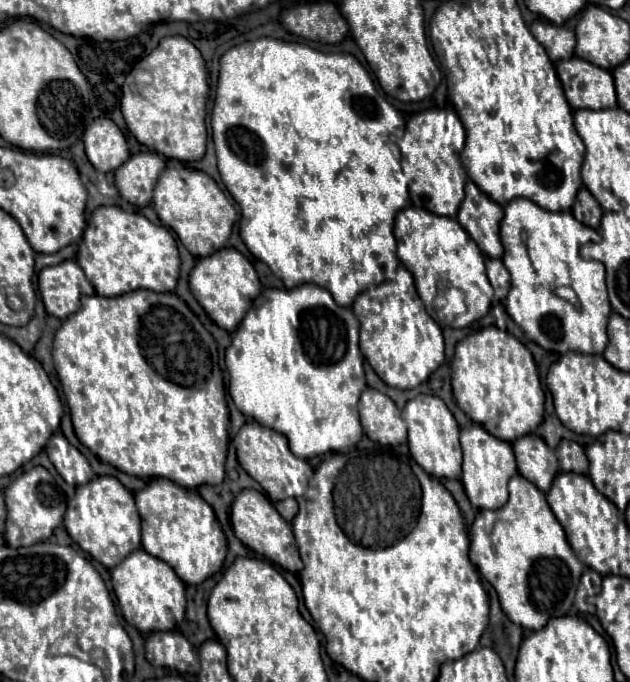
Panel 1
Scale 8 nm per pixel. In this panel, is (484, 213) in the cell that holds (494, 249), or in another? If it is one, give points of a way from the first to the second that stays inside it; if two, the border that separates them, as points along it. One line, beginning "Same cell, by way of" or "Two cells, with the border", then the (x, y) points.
Same cell, by way of (489, 231)

